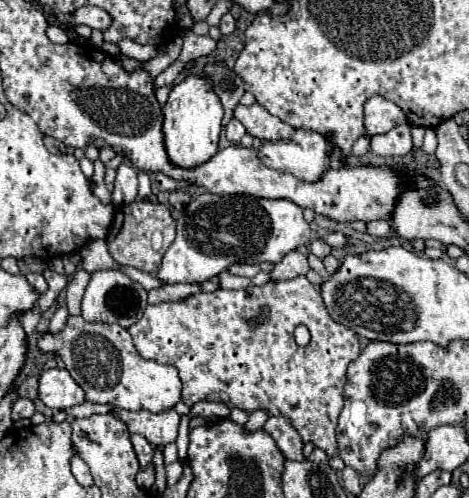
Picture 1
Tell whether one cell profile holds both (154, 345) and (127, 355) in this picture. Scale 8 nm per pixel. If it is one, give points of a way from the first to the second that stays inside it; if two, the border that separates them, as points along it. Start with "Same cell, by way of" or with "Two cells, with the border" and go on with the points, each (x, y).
Two cells, with the border (128, 330), (138, 353), (144, 359), (173, 365), (178, 369), (180, 381), (182, 382), (181, 400)

